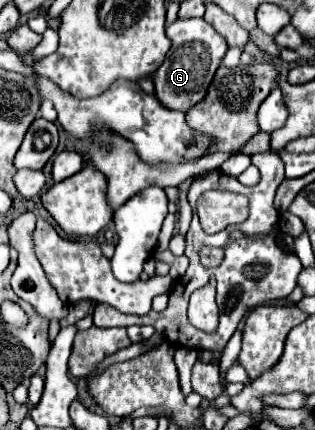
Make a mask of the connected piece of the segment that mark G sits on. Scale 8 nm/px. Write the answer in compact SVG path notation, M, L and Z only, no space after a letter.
M200 17L178 19L172 25L168 25L166 33L172 41L172 47L166 53L164 63L152 75L156 87L156 99L160 99L160 103L168 109L186 113L188 109L192 109L192 105L204 99L228 45L224 45L224 37L220 37L220 33L216 33L216 29L212 29L212 25L208 25Z

